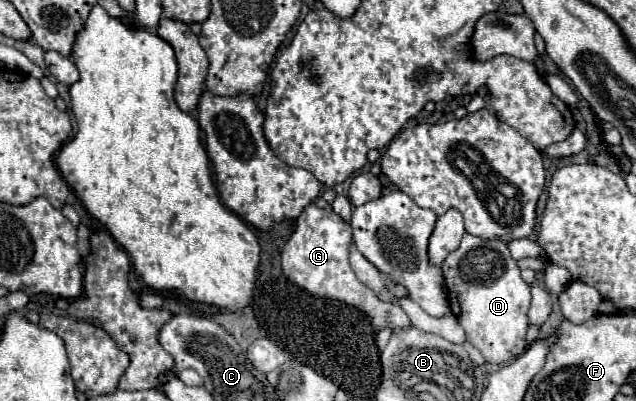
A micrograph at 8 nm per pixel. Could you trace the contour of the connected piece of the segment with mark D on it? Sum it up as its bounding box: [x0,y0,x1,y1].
[443,234,531,364]

